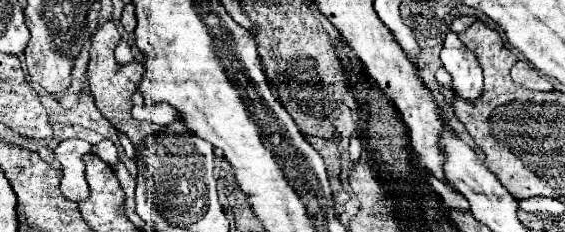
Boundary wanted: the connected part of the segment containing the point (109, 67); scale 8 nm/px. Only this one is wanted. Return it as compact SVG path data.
M113 21L105 23L101 29L97 29L97 33L91 37L91 61L89 61L89 69L87 69L87 75L89 75L89 89L91 89L91 95L95 99L95 105L97 109L101 111L101 115L121 133L125 133L131 143L135 147L139 147L143 143L145 137L149 137L151 133L157 131L157 125L153 123L147 123L147 121L137 121L133 119L131 115L131 107L133 107L133 101L131 101L131 95L135 93L139 81L143 79L145 75L145 67L137 61L133 63L127 63L123 65L123 69L117 69L117 61L115 61L115 45L119 43L121 35L117 33L117 27Z

